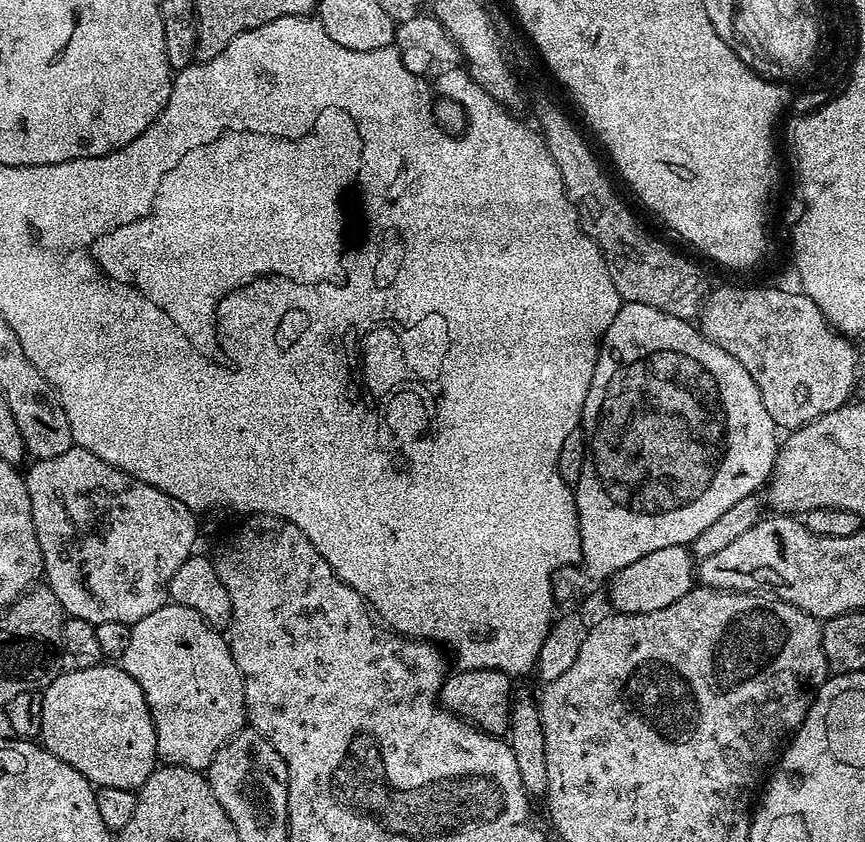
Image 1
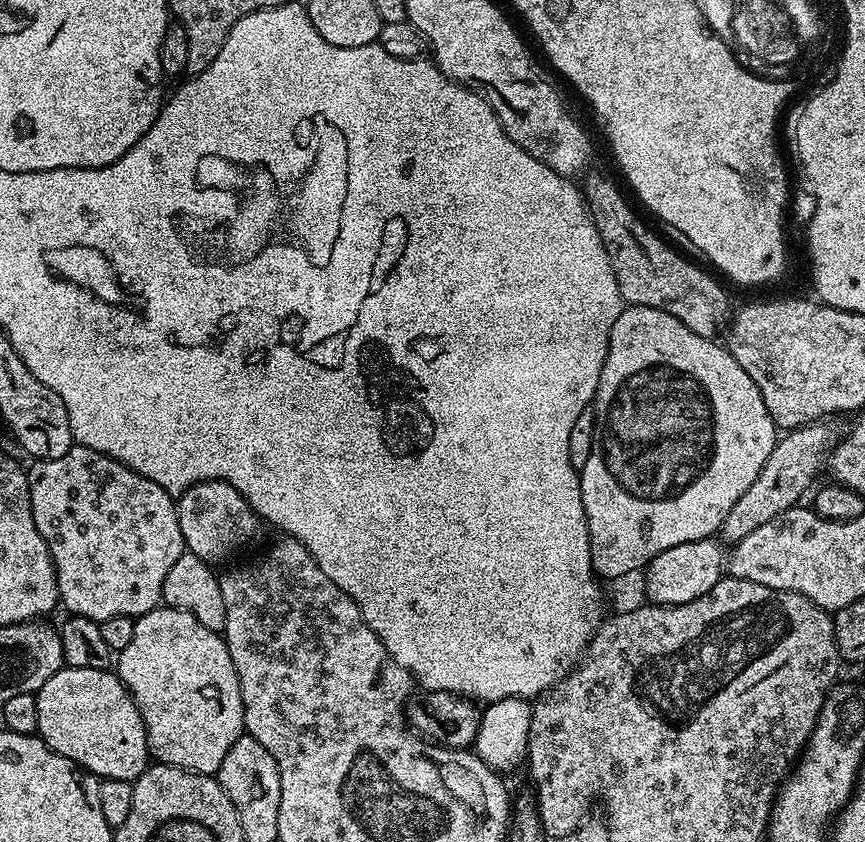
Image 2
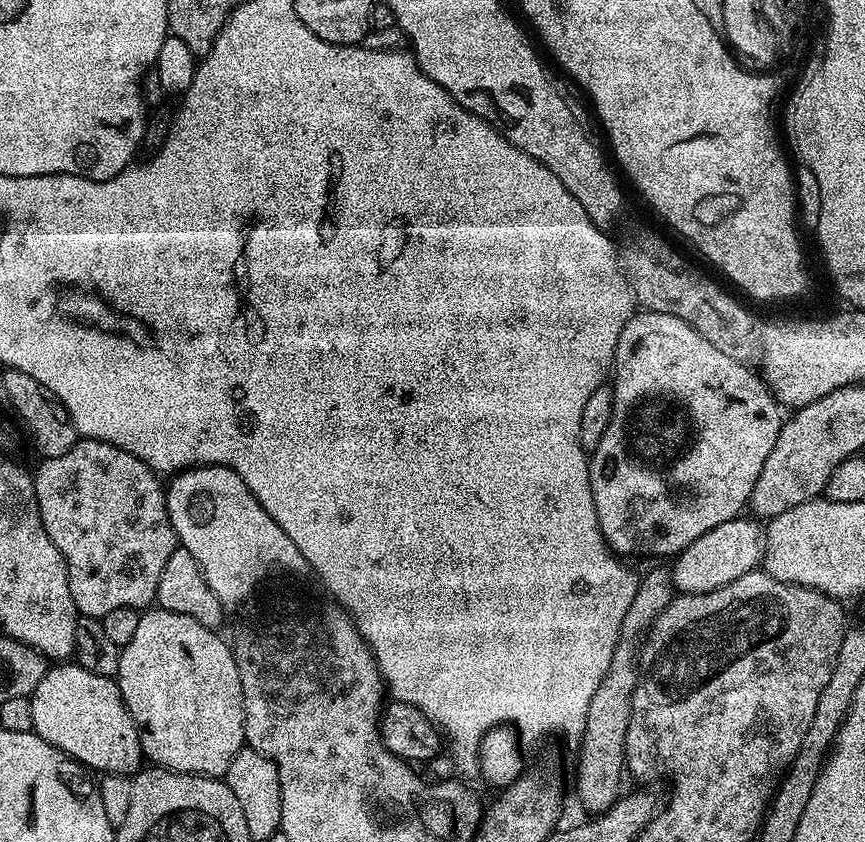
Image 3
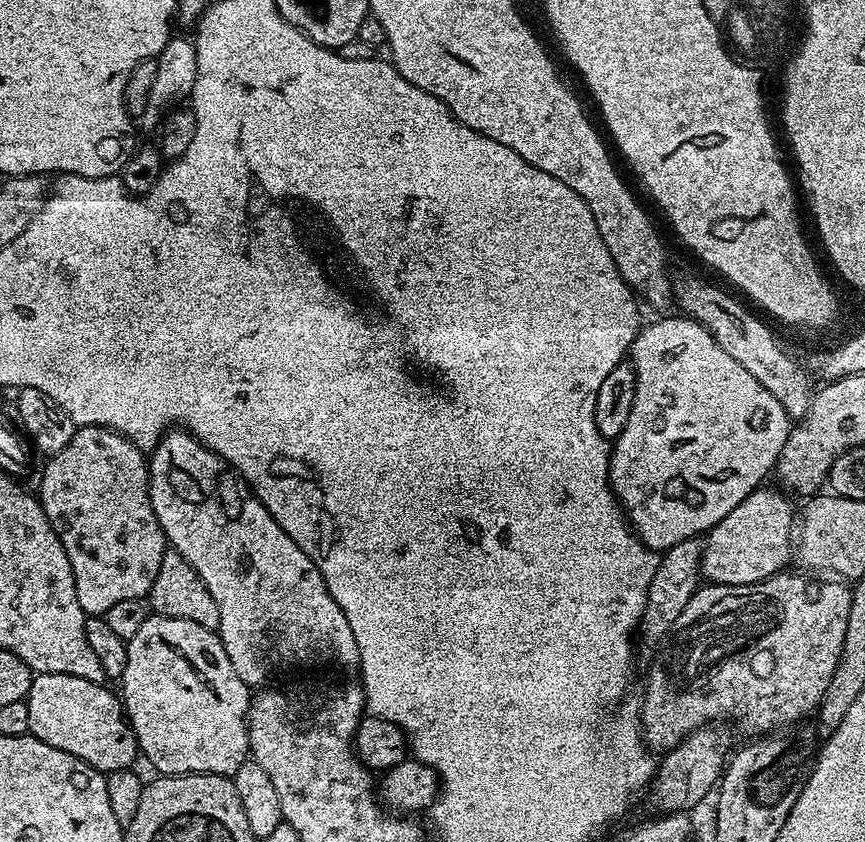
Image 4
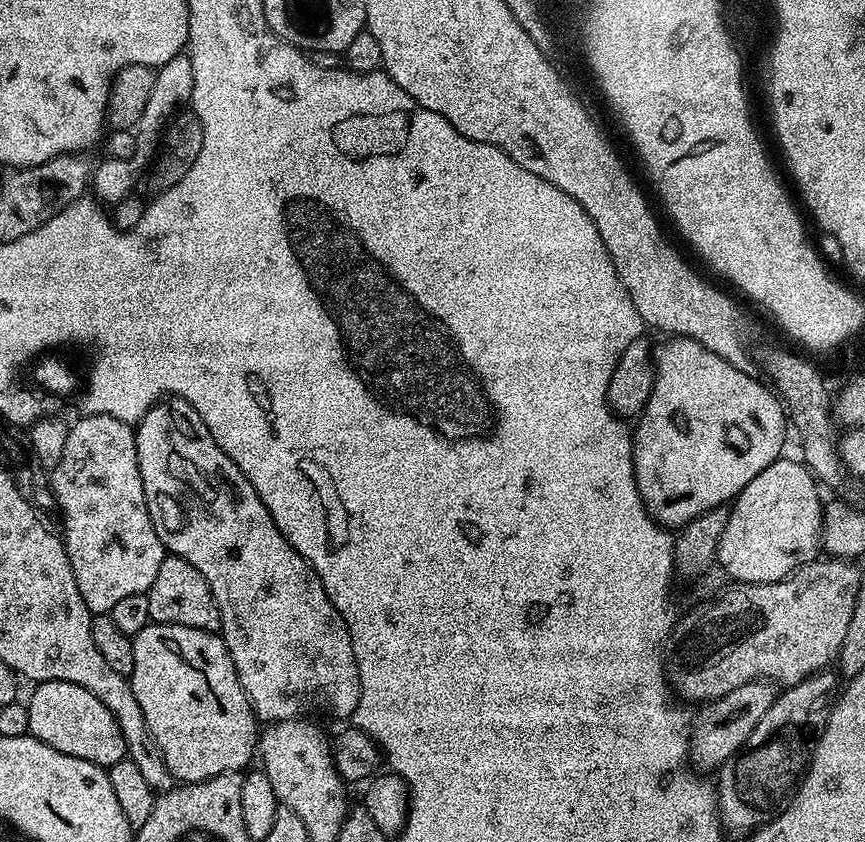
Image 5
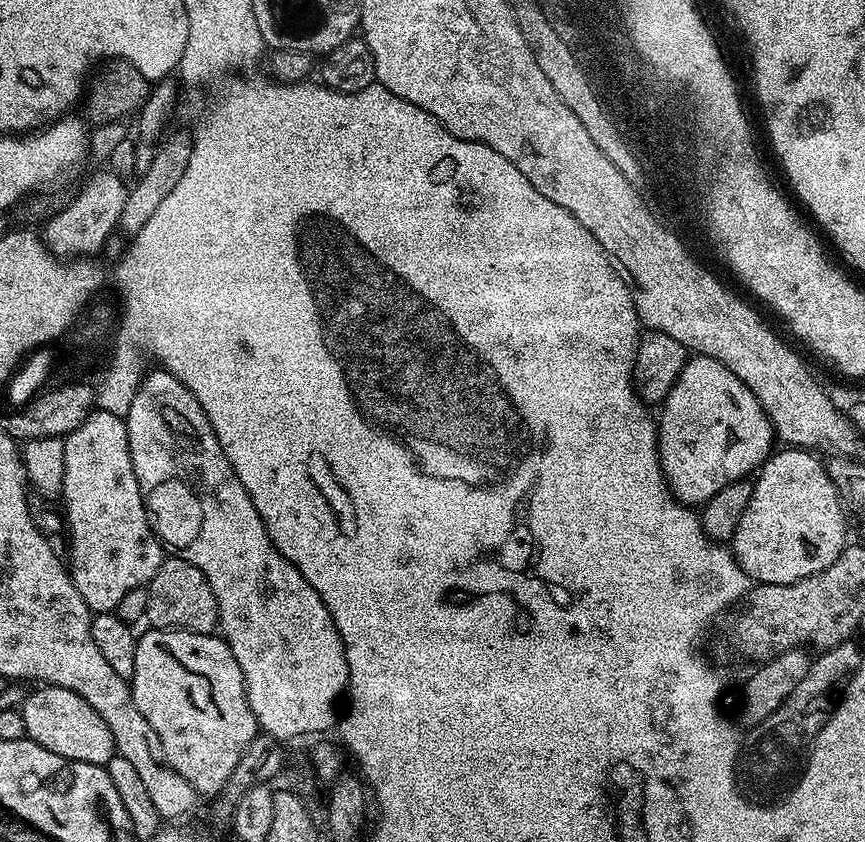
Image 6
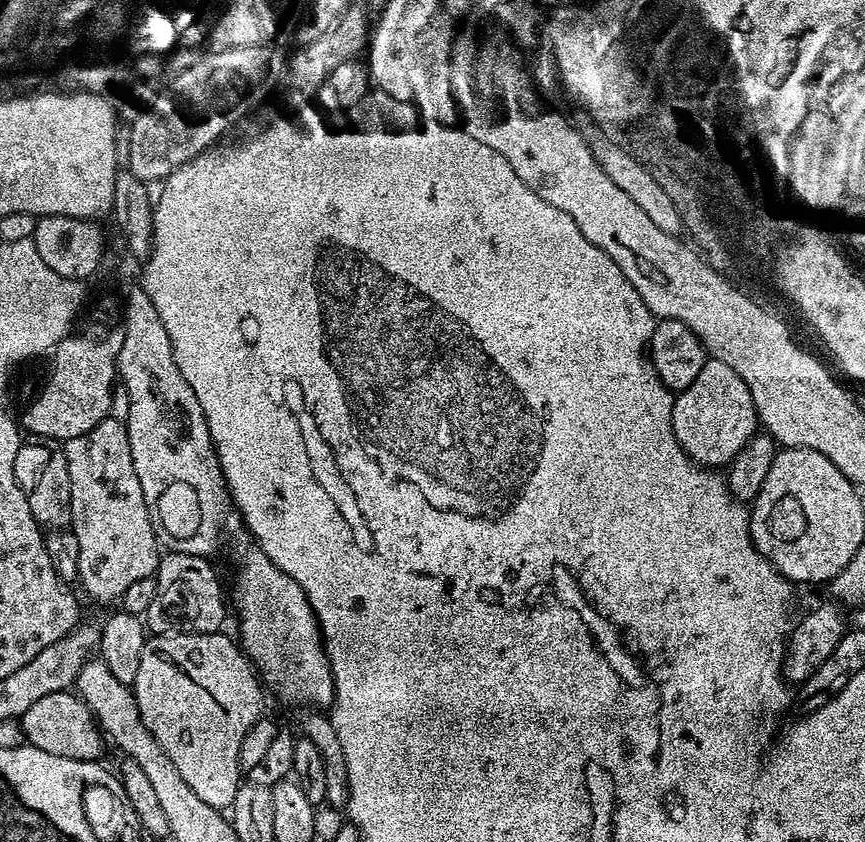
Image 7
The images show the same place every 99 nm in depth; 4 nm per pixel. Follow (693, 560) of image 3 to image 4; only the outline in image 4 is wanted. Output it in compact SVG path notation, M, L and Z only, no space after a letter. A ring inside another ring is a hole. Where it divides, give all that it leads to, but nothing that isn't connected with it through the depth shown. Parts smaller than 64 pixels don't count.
M761 486L751 492L722 522L703 537L704 553L700 559L703 579L710 584L757 584L789 567L792 552L794 516L792 504L783 491Z

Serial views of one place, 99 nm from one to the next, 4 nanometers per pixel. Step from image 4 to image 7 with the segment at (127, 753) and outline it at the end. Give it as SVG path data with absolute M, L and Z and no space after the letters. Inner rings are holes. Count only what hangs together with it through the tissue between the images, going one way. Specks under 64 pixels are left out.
M75 691L46 694L46 698L34 702L34 706L30 706L30 710L26 710L19 721L25 741L38 750L46 750L46 754L58 754L62 758L75 760L96 760L99 757L101 729L92 711Z

